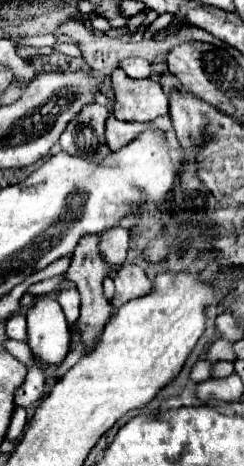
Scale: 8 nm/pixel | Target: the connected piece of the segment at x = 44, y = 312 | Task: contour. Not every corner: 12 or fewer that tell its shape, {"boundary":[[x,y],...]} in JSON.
{"boundary":[[54,298],[28,310],[28,344],[42,366],[68,354],[70,324]]}

